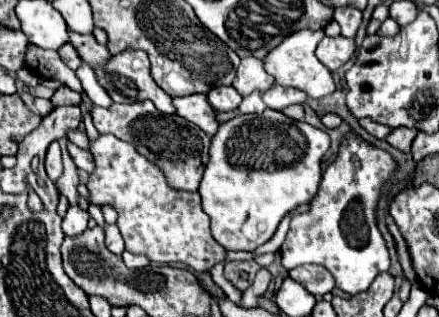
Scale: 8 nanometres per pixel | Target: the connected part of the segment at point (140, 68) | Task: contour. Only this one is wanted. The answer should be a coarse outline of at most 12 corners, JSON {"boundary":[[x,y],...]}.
{"boundary":[[144,50],[120,52],[96,66],[114,102],[152,100],[176,114],[154,82]]}

